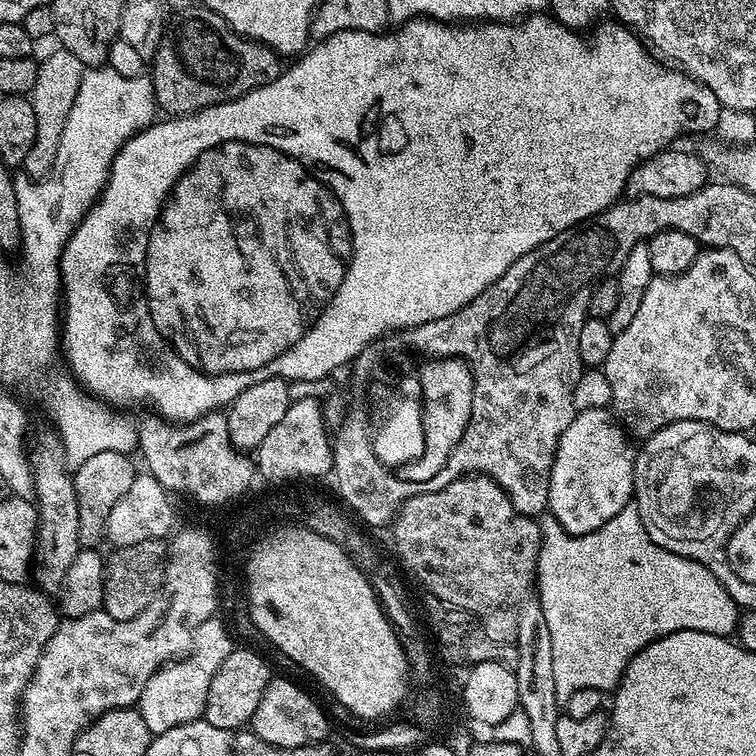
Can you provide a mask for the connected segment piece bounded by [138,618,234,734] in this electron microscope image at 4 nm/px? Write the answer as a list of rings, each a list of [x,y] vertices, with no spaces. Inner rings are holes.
[[[220,618],[202,622],[198,630],[194,630],[191,651],[183,658],[173,659],[157,670],[150,682],[146,682],[146,690],[142,690],[138,701],[138,710],[142,714],[142,722],[146,722],[148,731],[159,734],[174,726],[182,726],[191,720],[201,719],[206,706],[206,694],[210,694],[210,682],[214,682],[214,674],[218,674],[218,666],[226,662],[226,654],[230,654],[234,641],[228,637]]]

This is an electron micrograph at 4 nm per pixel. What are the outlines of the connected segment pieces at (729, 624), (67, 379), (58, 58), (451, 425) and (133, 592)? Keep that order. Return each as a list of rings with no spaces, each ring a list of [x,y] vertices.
[[[627,506],[622,510],[619,510],[618,514],[614,514],[612,518],[608,522],[606,522],[600,529],[594,530],[592,533],[587,533],[585,536],[572,536],[570,533],[567,533],[566,530],[562,528],[562,526],[556,521],[555,517],[551,514],[544,514],[544,517],[539,517],[538,527],[540,529],[540,542],[538,545],[538,551],[536,553],[536,578],[534,581],[534,592],[538,597],[540,605],[542,606],[542,615],[546,618],[546,627],[550,630],[550,624],[556,624],[556,622],[564,622],[566,626],[568,626],[568,622],[570,622],[570,614],[572,614],[572,624],[574,624],[574,628],[578,626],[578,628],[582,628],[582,630],[586,630],[586,632],[582,632],[580,630],[580,636],[578,638],[582,638],[582,634],[584,634],[584,638],[590,638],[590,644],[586,644],[588,648],[584,648],[586,652],[588,652],[588,656],[590,658],[586,658],[586,680],[582,680],[582,684],[584,682],[588,682],[588,687],[599,688],[601,690],[612,690],[615,689],[616,685],[620,683],[620,679],[624,677],[624,671],[626,670],[626,666],[629,664],[638,653],[641,652],[649,644],[650,642],[654,642],[658,638],[662,638],[663,636],[669,636],[670,634],[674,634],[678,630],[698,630],[699,632],[705,632],[706,634],[714,634],[715,636],[726,636],[731,637],[733,633],[736,631],[736,625],[740,623],[740,617],[742,615],[741,609],[736,609],[736,600],[737,597],[733,595],[733,593],[728,592],[722,586],[722,582],[718,582],[718,578],[714,578],[714,574],[710,570],[706,570],[706,566],[702,566],[698,562],[694,562],[690,558],[686,558],[685,556],[679,556],[678,554],[674,554],[670,550],[666,550],[662,546],[658,546],[652,539],[650,538],[650,534],[646,534],[646,530],[642,526],[642,518],[638,514],[638,510],[634,506]]]
[[[67,371],[64,372],[53,374],[52,384],[56,387],[56,392],[48,396],[48,412],[56,419],[54,432],[58,437],[63,459],[69,465],[75,466],[86,462],[86,458],[94,458],[94,454],[102,454],[106,450],[131,453],[131,448],[133,451],[138,444],[137,425],[115,416],[112,413],[115,411],[107,403],[85,394],[81,385]]]
[[[63,50],[55,51],[45,60],[39,61],[38,82],[34,82],[34,90],[30,93],[34,122],[38,122],[38,134],[34,134],[34,146],[30,146],[30,154],[26,154],[22,172],[34,181],[46,179],[56,165],[58,142],[62,142],[62,130],[66,130],[74,98],[78,98],[78,86],[86,71],[86,66],[78,58],[74,58],[74,54]]]
[[[455,356],[443,358],[428,358],[418,370],[421,382],[421,398],[423,400],[424,452],[412,463],[407,463],[399,469],[400,479],[406,482],[421,484],[442,466],[446,466],[448,455],[458,446],[462,434],[466,430],[466,422],[470,422],[472,409],[472,369],[463,359]]]
[[[164,540],[134,542],[134,546],[122,546],[107,557],[104,566],[104,602],[102,611],[112,620],[138,618],[150,602],[159,594],[164,584],[164,566],[170,555]]]

